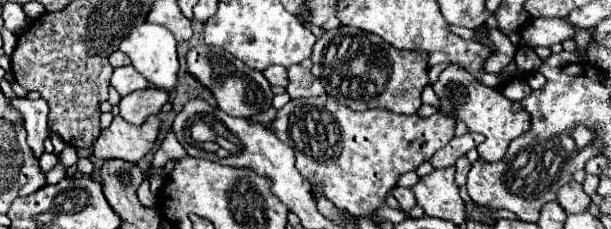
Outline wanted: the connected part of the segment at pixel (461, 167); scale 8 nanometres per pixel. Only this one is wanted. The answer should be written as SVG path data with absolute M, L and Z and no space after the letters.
M466 156L458 158L458 162L454 164L456 166L456 184L458 186L464 186L466 184L466 176L468 176L468 170L470 170L470 162Z

